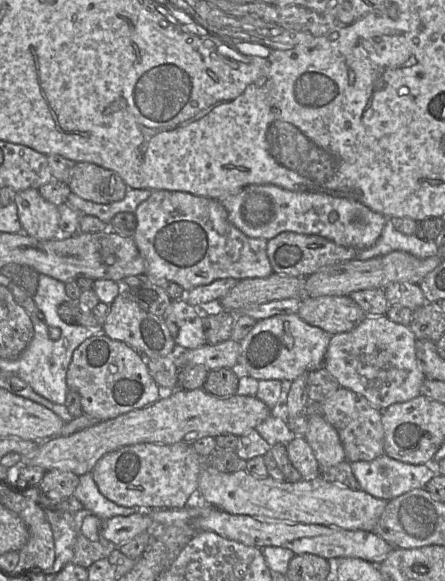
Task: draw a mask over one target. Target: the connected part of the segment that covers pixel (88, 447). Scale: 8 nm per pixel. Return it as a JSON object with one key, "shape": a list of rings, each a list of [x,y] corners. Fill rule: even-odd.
{"shape":[[[202,388],[194,389],[194,390],[184,390],[184,389],[176,389],[173,393],[167,393],[164,394],[158,401],[155,403],[141,409],[136,409],[133,411],[130,411],[126,414],[122,414],[116,418],[109,419],[102,421],[94,426],[88,427],[84,430],[75,432],[69,436],[56,436],[49,438],[43,442],[40,442],[37,449],[34,451],[34,453],[30,453],[29,455],[23,456],[22,459],[22,465],[23,466],[37,466],[41,467],[45,471],[49,470],[61,470],[61,471],[67,471],[72,472],[76,474],[77,476],[82,476],[86,473],[92,472],[94,466],[96,463],[107,453],[115,451],[117,449],[120,449],[125,446],[134,445],[134,444],[140,444],[140,443],[157,443],[157,444],[187,444],[192,445],[197,440],[203,438],[203,437],[217,437],[223,434],[234,434],[237,436],[242,436],[246,434],[251,429],[256,428],[260,423],[262,423],[264,420],[266,420],[270,415],[272,414],[272,410],[257,396],[246,396],[246,395],[233,395],[230,397],[216,397],[208,392],[206,392]]]}

